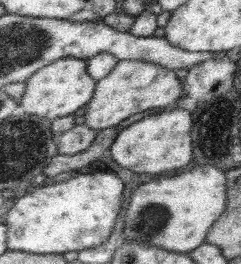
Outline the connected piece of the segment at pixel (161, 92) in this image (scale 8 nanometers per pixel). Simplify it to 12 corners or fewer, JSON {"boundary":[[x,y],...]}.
{"boundary":[[121,60],[85,123],[105,130],[182,99],[177,70]]}

